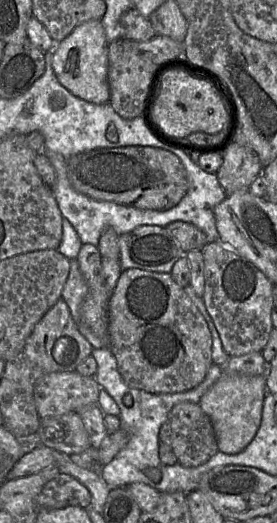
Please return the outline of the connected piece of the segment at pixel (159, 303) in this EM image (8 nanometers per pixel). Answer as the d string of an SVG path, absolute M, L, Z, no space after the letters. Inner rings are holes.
M123 270L108 301L108 334L126 384L149 393L193 389L205 379L213 363L207 322L170 273Z

